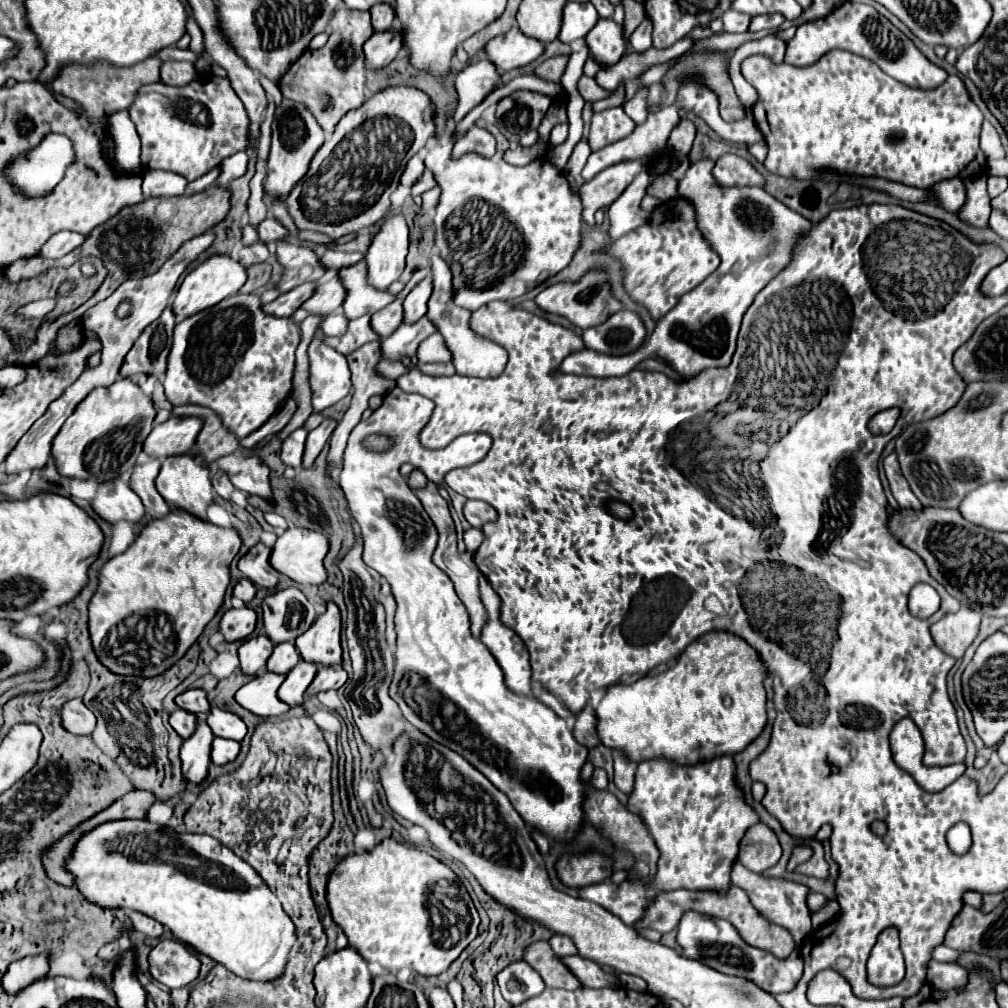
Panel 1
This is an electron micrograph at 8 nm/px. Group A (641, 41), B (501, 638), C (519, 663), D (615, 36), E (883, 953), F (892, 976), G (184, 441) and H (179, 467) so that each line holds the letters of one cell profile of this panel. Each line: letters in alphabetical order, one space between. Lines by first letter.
A
B C
D
E F
G
H

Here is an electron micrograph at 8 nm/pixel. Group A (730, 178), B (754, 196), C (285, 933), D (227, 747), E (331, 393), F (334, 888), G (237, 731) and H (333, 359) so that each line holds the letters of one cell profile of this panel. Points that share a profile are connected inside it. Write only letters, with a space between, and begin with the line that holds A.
A
B
C
D
E H
F
G

